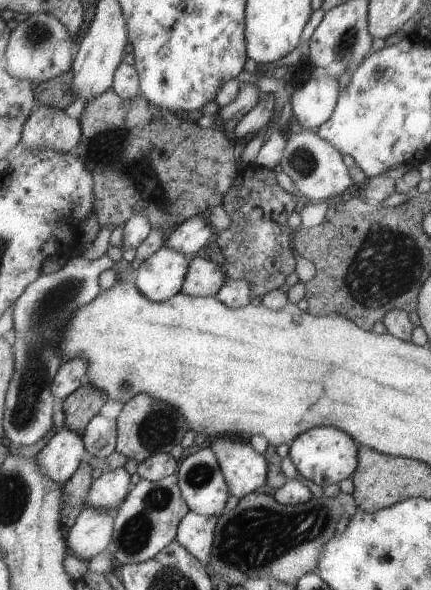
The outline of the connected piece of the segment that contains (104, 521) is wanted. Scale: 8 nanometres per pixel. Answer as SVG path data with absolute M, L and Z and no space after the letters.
M84 506L78 514L74 525L66 533L68 552L78 559L89 560L100 551L105 551L111 545L114 509L94 509Z

